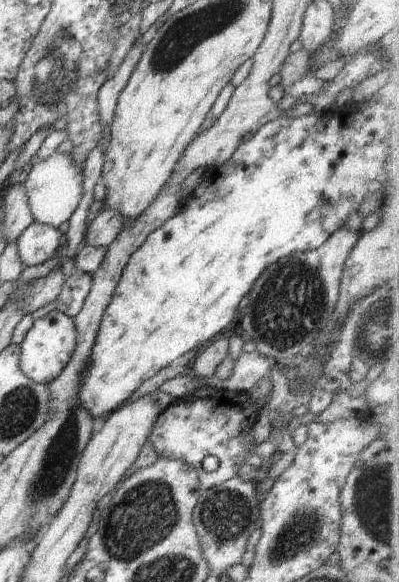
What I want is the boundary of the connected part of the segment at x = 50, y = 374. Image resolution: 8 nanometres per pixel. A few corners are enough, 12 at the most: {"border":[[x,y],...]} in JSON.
{"border":[[53,310],[26,333],[21,371],[46,386],[76,348],[74,318]]}

